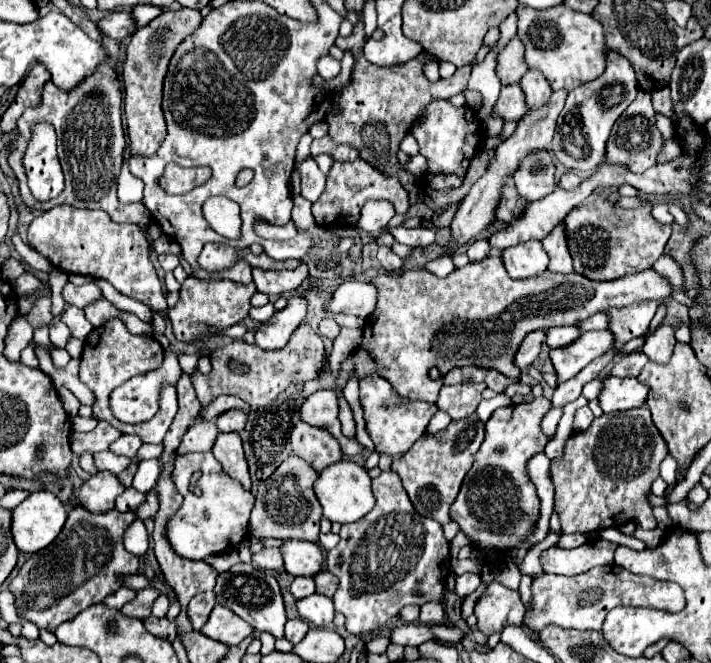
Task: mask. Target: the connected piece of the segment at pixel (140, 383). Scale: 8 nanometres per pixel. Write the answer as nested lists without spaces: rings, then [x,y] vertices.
[[[165,348],[163,366],[155,372],[135,376],[123,386],[115,388],[111,394],[111,412],[121,422],[141,422],[151,418],[157,412],[159,402],[159,388],[163,382],[175,384],[181,376],[181,366],[177,354],[171,348]]]

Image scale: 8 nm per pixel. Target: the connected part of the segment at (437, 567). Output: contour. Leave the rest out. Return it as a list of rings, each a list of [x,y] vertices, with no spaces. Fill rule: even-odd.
[[[385,470],[373,478],[373,496],[377,500],[373,510],[353,524],[343,524],[339,532],[339,544],[327,552],[327,570],[339,578],[339,588],[333,596],[335,610],[345,616],[347,632],[361,636],[385,626],[387,620],[395,618],[407,604],[423,606],[427,602],[441,602],[445,596],[445,580],[449,572],[449,542],[443,536],[443,526],[431,518],[421,516],[413,508],[399,474]]]

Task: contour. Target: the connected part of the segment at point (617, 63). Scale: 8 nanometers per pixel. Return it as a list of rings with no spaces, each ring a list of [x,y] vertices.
[[[605,48],[605,62],[605,72],[599,78],[581,84],[579,88],[569,92],[567,104],[557,120],[551,148],[557,160],[569,170],[587,172],[603,162],[605,142],[611,132],[611,124],[615,124],[621,112],[635,100],[637,92],[641,90],[637,82],[637,72],[625,56],[621,56],[617,50]]]

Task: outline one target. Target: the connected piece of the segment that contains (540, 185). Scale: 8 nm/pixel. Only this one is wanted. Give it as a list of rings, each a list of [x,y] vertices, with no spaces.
[[[531,152],[527,160],[523,160],[523,168],[515,174],[515,186],[521,198],[527,202],[535,202],[539,198],[545,198],[555,190],[555,164],[551,162],[549,154],[543,152]]]

